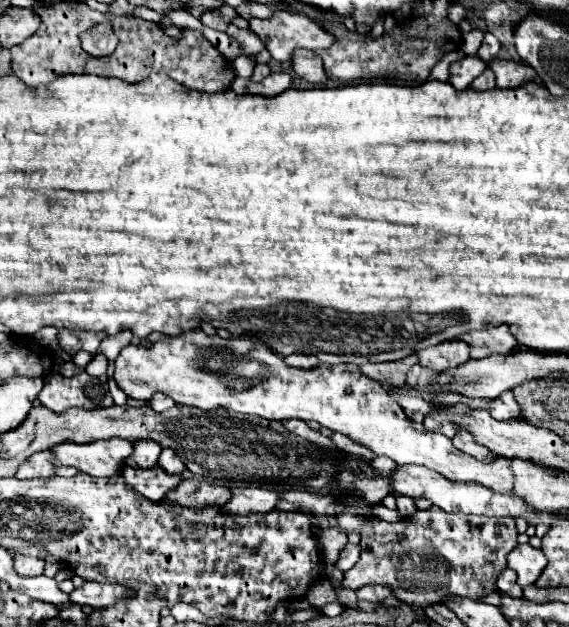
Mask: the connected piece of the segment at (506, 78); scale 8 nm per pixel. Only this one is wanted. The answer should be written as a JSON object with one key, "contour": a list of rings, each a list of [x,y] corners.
{"contour":[[[492,60],[490,70],[496,74],[498,88],[518,88],[528,80],[534,80],[534,70],[514,60]]]}

